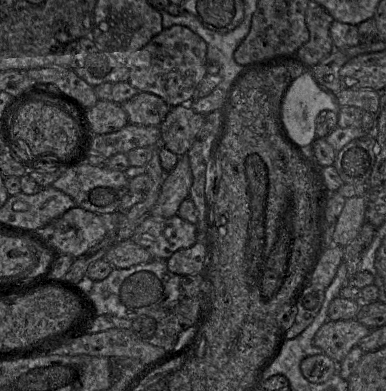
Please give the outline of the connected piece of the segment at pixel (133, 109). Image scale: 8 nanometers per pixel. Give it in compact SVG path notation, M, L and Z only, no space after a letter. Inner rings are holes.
M138 92L122 103L130 124L160 126L171 107L157 95Z

